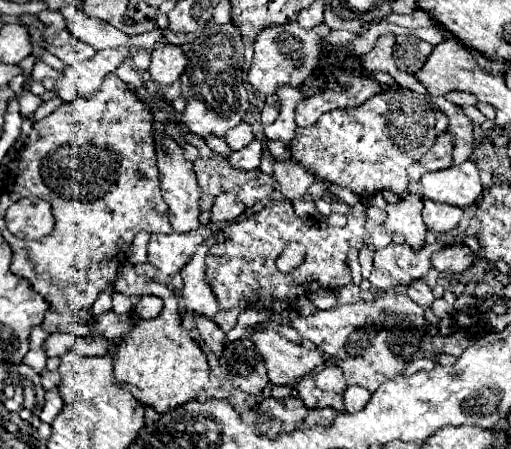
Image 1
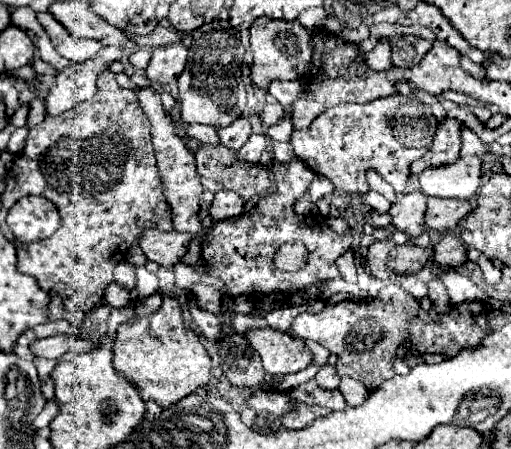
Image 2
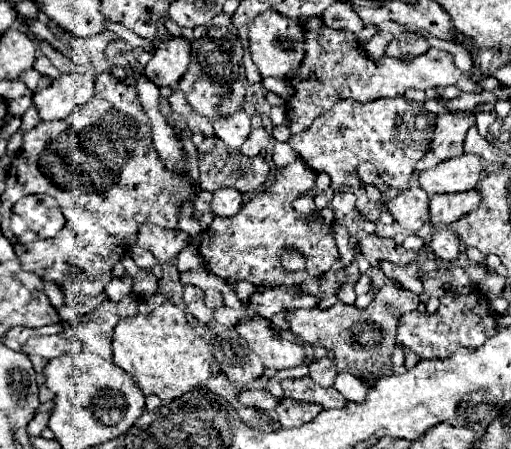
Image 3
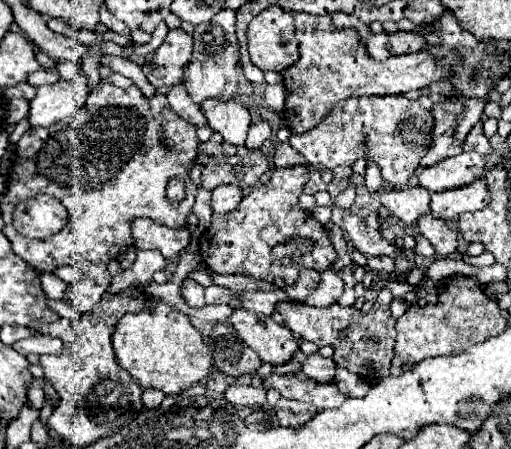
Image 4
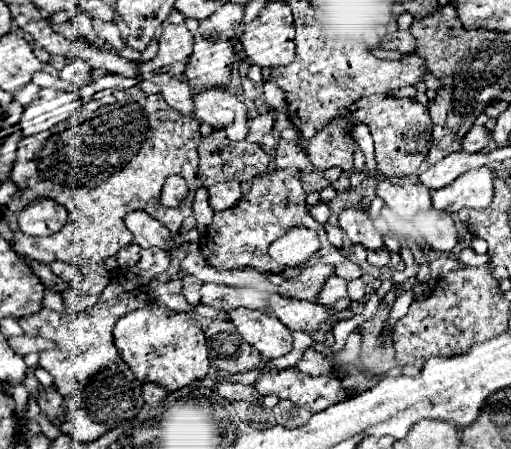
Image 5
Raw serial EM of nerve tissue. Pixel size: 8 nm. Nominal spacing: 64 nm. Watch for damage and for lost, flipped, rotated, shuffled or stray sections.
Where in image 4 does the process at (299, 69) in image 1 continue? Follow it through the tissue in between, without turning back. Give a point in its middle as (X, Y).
(271, 40)

